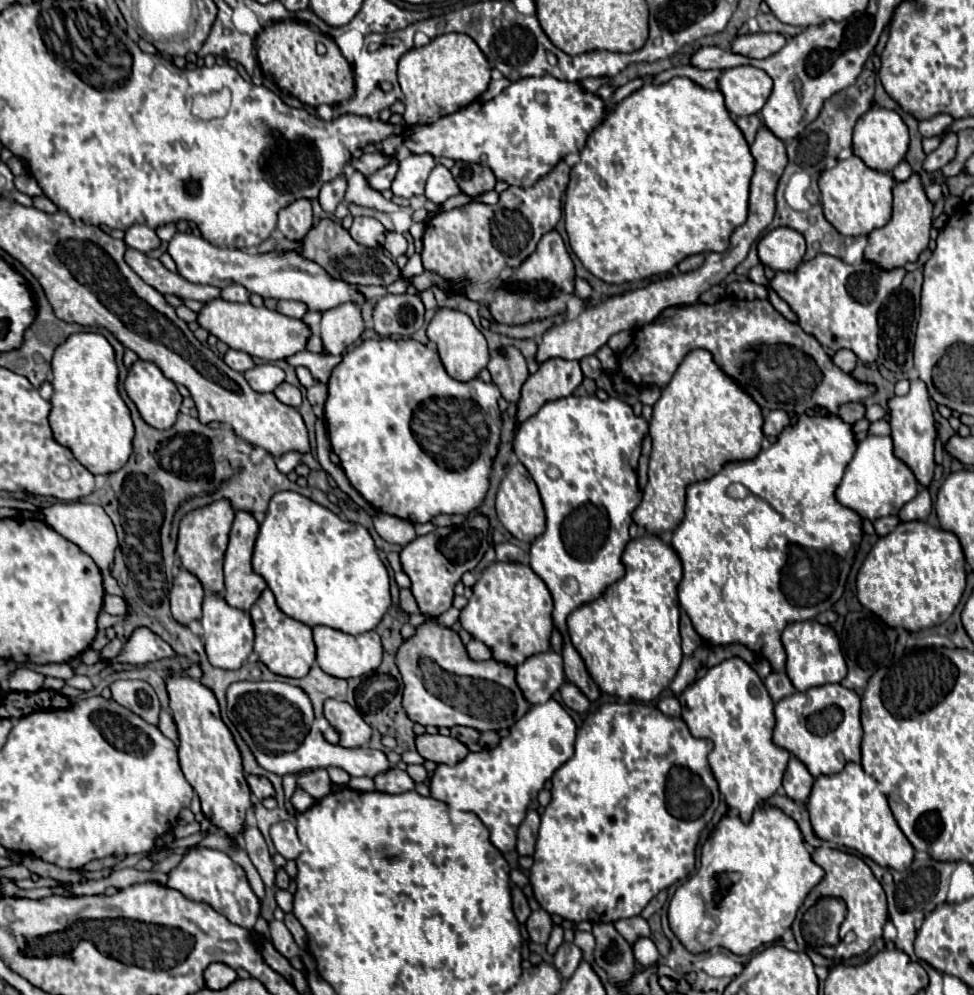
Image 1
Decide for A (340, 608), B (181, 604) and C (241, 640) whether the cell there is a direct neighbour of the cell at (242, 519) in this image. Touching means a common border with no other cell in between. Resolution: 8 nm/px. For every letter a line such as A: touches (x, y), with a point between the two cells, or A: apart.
A: touches (251, 559)
B: apart
C: touches (233, 605)

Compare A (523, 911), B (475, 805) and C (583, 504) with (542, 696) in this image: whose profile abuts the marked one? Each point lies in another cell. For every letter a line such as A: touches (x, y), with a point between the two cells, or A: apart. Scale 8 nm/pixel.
A: apart
B: touches (541, 703)
C: touches (563, 666)

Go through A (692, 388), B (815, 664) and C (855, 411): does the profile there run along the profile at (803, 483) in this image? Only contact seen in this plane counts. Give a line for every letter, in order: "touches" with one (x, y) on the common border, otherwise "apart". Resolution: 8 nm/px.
A: touches (707, 479)
B: touches (781, 637)
C: touches (842, 418)

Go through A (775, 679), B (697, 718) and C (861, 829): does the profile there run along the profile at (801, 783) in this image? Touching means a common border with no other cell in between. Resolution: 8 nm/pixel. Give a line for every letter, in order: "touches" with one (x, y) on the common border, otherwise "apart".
A: apart
B: touches (784, 772)
C: touches (810, 790)

